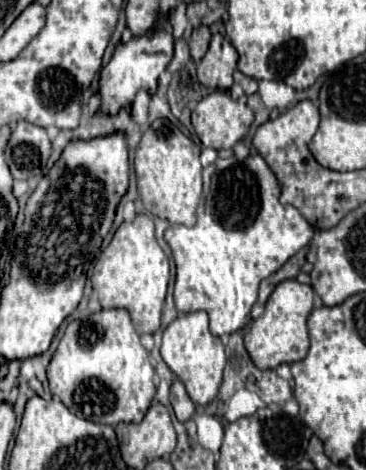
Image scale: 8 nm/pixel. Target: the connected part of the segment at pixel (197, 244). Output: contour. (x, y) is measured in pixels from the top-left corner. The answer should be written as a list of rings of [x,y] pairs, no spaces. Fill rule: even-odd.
[[[235,155],[227,159],[219,157],[215,165],[217,171],[211,179],[211,193],[207,197],[205,215],[199,217],[193,227],[171,225],[165,231],[165,241],[169,243],[177,265],[173,293],[175,307],[183,313],[193,313],[201,309],[207,311],[213,335],[221,337],[247,327],[249,313],[257,301],[261,281],[267,279],[271,273],[279,271],[297,251],[301,251],[313,239],[313,227],[293,205],[279,203],[281,187],[261,155],[249,155],[243,161],[239,161]]]

